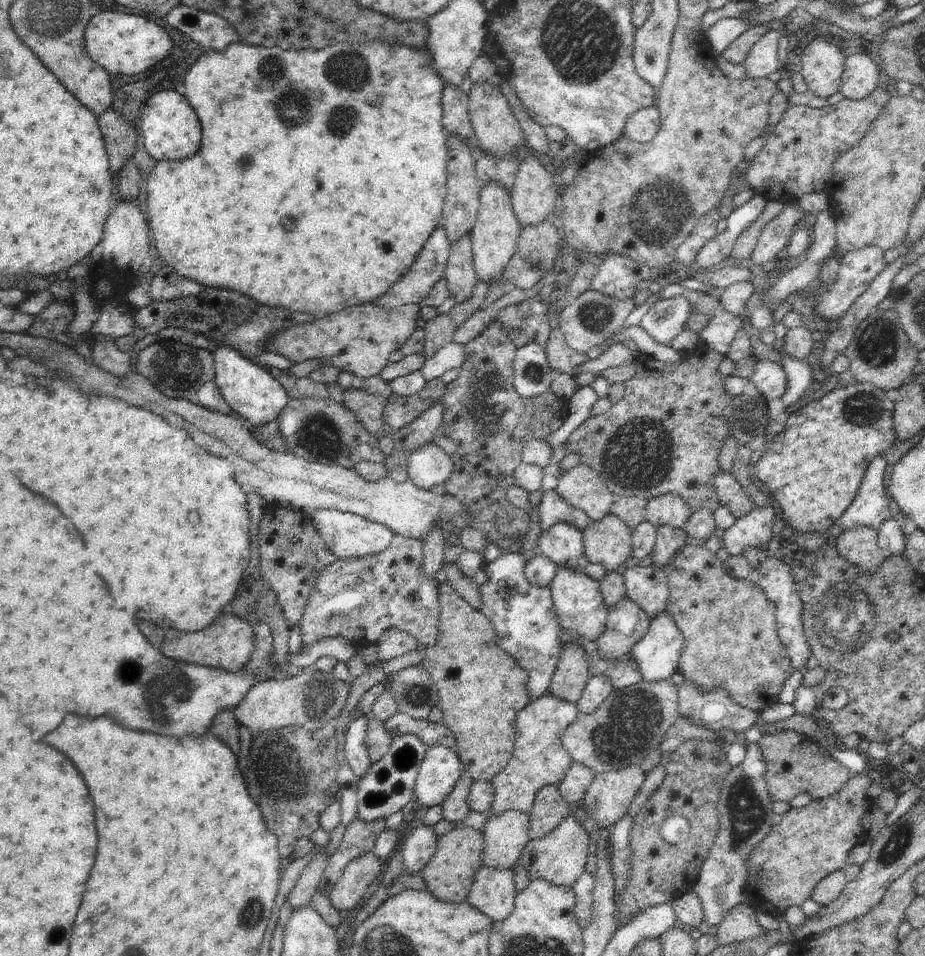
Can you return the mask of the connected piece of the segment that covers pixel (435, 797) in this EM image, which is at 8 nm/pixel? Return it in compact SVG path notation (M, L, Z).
M444 745L429 747L419 766L414 799L428 808L441 805L464 776L462 768L454 749Z

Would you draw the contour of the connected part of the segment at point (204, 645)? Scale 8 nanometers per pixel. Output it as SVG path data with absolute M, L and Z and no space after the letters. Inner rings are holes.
M223 613L203 631L195 633L168 630L166 642L162 642L162 654L169 659L189 665L223 669L231 673L240 672L250 661L255 647L253 624L234 614Z

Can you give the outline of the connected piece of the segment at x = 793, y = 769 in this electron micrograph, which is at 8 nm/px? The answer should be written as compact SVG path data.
M778 731L762 735L757 742L765 758L767 791L773 801L790 802L800 792L808 792L814 799L823 799L837 793L854 772L825 750L808 735L796 731Z

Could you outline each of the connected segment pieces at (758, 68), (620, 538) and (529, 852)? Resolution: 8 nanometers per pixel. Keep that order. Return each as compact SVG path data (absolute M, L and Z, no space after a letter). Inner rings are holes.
M770 28L748 51L743 62L748 77L751 79L776 77L782 71L777 58L779 38L780 32Z
M608 513L583 532L583 552L592 564L602 564L605 572L617 571L632 557L632 530L618 516Z
M567 816L550 834L526 843L515 867L523 866L531 881L544 879L559 887L573 887L585 873L586 856L592 852L588 832L575 818Z

